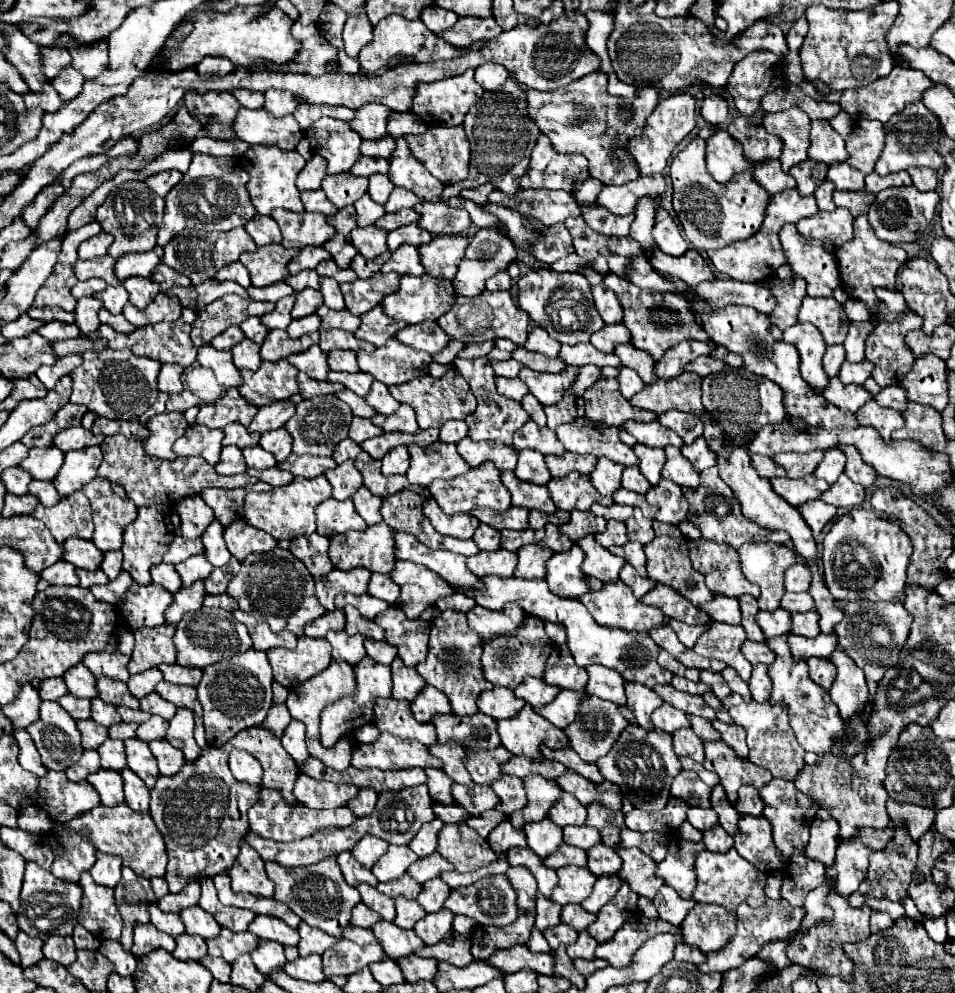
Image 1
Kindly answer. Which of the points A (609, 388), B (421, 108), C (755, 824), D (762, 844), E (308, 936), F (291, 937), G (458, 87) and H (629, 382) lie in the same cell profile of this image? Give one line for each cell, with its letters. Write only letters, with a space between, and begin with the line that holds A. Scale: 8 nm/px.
A
B G
C D
E
F
H

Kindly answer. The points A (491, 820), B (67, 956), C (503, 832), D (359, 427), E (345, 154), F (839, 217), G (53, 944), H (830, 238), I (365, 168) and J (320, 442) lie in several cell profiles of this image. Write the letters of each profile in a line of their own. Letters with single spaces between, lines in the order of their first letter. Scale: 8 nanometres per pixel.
A
B G
C
D
E
F H
I
J

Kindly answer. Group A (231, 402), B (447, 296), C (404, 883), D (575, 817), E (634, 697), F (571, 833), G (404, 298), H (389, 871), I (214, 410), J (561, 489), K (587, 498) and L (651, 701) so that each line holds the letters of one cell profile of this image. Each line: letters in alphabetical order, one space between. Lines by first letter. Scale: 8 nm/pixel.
A I
B G
C
D
E L
F
H
J K

